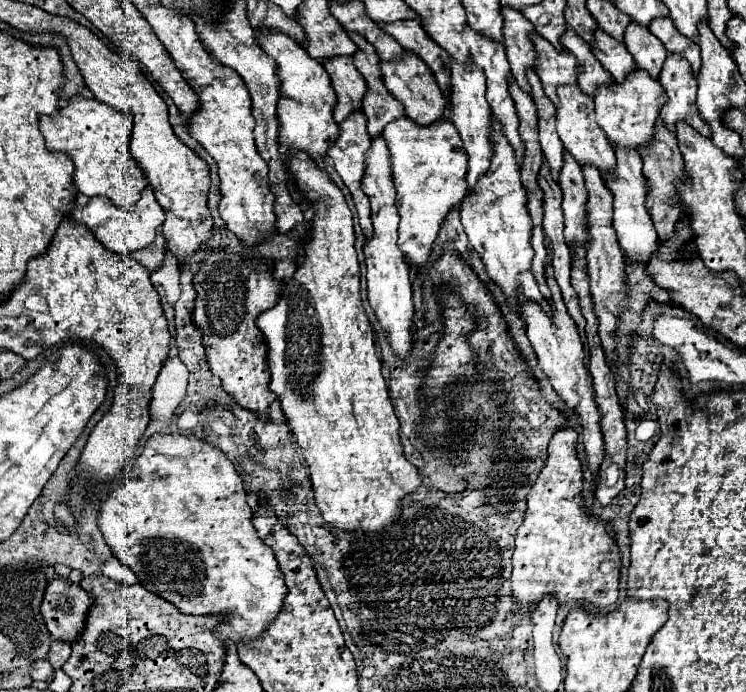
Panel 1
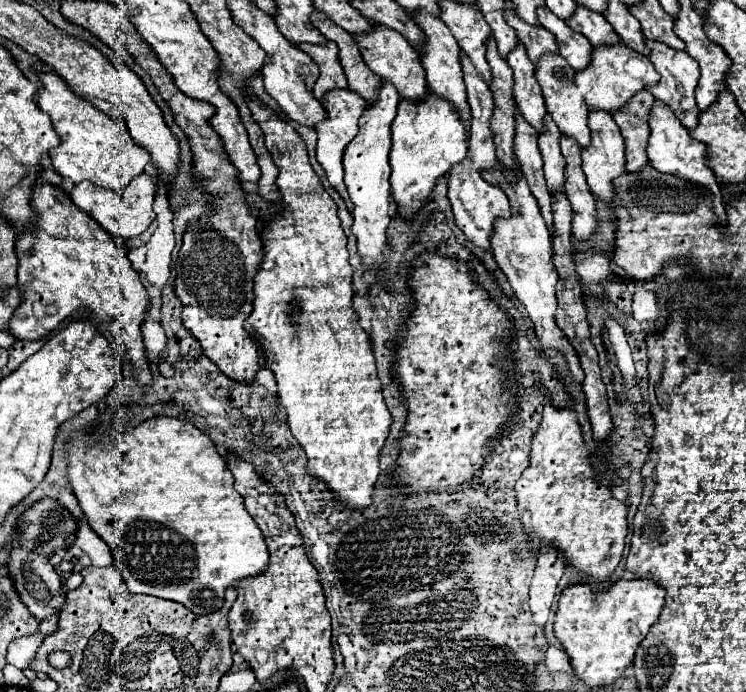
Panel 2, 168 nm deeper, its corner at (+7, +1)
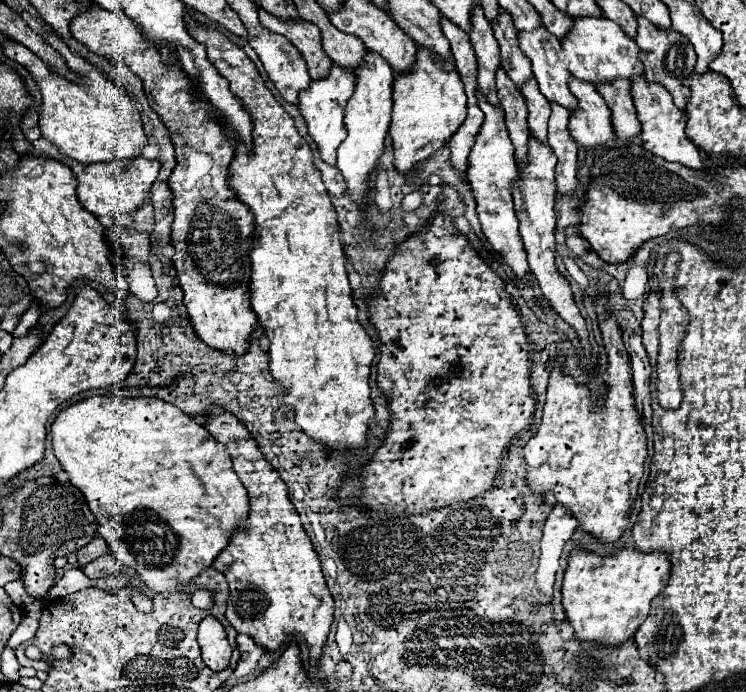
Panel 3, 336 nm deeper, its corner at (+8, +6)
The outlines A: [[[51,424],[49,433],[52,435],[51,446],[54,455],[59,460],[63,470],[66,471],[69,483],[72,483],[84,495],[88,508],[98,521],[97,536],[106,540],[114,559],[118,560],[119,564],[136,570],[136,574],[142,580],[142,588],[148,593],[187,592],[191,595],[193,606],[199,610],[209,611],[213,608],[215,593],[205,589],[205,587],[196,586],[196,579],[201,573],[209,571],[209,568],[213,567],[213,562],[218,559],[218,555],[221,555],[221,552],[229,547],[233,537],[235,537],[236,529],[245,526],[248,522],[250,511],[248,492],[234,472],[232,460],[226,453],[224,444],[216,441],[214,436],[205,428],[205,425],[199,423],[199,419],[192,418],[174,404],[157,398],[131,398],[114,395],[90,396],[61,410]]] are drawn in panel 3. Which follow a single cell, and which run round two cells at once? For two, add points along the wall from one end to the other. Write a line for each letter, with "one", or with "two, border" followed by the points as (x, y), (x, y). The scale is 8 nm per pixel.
A: one

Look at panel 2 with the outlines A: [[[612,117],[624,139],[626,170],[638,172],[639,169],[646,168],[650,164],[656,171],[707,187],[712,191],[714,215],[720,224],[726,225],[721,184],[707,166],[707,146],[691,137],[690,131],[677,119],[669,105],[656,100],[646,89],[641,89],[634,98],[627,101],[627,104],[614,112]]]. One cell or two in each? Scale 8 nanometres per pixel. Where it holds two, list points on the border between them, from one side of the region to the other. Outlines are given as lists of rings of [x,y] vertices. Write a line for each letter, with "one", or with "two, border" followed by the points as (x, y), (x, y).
A: two, border (656, 100), (650, 106), (647, 117), (649, 134), (645, 154), (649, 163)

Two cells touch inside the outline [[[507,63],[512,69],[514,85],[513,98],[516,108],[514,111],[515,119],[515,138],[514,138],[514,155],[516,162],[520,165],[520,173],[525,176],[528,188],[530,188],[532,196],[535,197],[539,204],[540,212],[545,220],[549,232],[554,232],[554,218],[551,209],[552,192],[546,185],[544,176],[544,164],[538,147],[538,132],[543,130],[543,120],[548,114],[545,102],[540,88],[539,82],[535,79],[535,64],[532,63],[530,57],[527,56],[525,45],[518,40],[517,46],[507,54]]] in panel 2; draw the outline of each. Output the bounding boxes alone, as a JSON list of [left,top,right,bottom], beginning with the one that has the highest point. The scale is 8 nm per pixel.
[[507,40,548,132],[514,108,554,232]]

